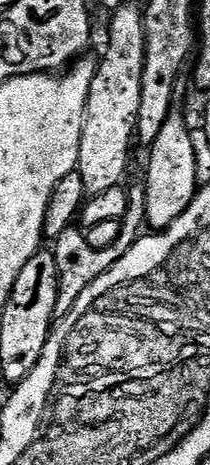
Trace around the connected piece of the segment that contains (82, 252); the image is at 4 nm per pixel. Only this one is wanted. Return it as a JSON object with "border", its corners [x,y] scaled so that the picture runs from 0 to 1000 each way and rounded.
{"border":[[[629,402],[610,406],[610,452],[576,482],[571,503],[562,514],[533,525],[529,535],[429,531],[414,508],[362,488],[295,497],[295,505],[262,512],[257,527],[267,529],[257,529],[257,542],[276,566],[286,615],[276,617],[276,652],[257,652],[252,692],[281,695],[295,686],[314,686],[314,677],[333,677],[333,669],[352,660],[352,652],[371,652],[390,626],[410,626],[410,617],[429,617],[429,609],[448,609],[448,600],[467,600],[505,583],[524,583],[548,574],[562,557],[600,540],[619,540],[619,531],[638,525],[652,510],[671,508],[690,484],[681,404],[648,402],[638,406]]]}

